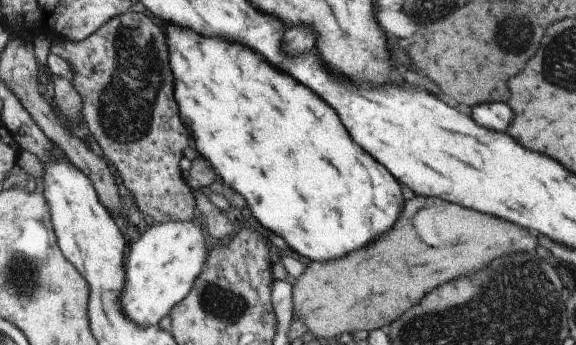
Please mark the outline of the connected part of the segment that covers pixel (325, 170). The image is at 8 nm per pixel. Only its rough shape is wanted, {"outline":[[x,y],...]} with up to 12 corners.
{"outline":[[166,26],[191,143],[304,258],[404,202],[254,50]]}

